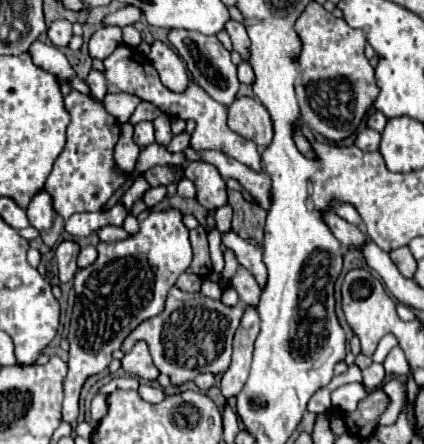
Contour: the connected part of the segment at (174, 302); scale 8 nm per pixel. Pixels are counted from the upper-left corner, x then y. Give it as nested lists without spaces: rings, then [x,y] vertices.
[[[173,286],[167,296],[165,310],[141,322],[121,344],[123,352],[129,352],[137,340],[149,344],[153,362],[161,374],[171,378],[171,384],[185,384],[195,380],[197,374],[211,372],[223,374],[231,364],[231,340],[241,322],[243,308],[225,306],[221,300],[211,300],[203,294],[189,294]]]

